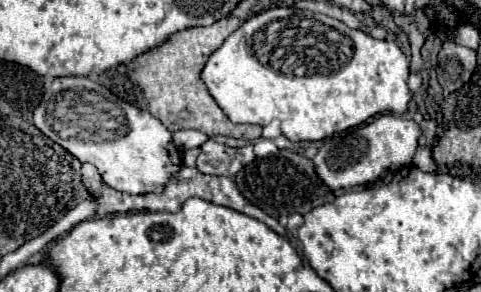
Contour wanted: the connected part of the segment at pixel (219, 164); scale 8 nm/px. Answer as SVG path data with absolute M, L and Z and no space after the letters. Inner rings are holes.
M207 140L197 156L197 170L213 176L235 176L243 166L255 160L253 146L229 148L215 140Z

